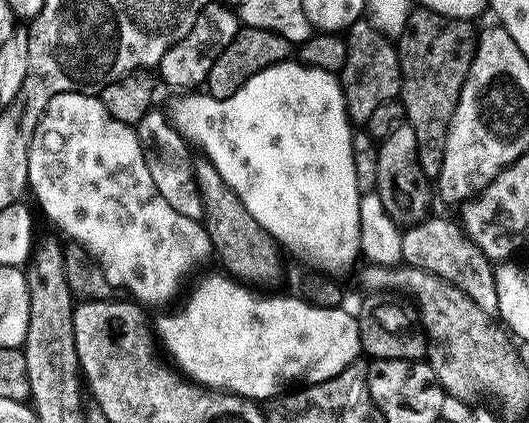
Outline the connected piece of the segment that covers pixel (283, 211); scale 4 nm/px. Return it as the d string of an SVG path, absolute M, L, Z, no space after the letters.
M285 62L275 64L250 78L242 90L230 94L230 98L219 100L217 96L205 94L203 91L196 90L192 96L180 96L172 104L172 114L170 120L176 125L180 135L188 141L189 145L201 148L203 159L208 160L222 174L226 186L238 194L242 206L258 218L258 222L266 229L270 235L276 239L276 243L281 249L293 252L296 256L301 256L306 263L312 264L313 269L319 270L325 274L337 274L336 272L348 272L356 264L356 259L362 256L362 241L360 239L360 199L362 193L358 190L358 182L354 176L354 158L352 157L352 138L354 135L353 125L348 118L348 111L344 108L344 95L340 89L339 79L333 73L317 68L307 68L299 62Z

